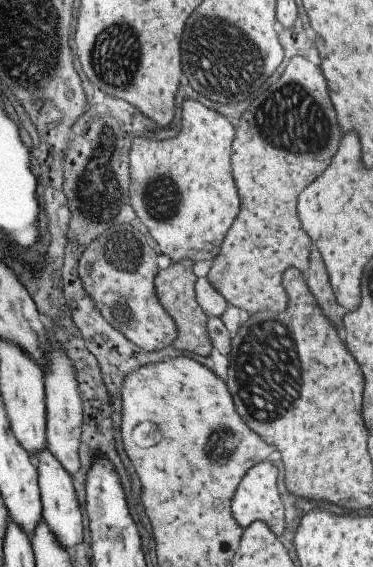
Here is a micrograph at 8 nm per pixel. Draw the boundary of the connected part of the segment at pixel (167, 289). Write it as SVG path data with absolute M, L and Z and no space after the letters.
M183 259L179 262L171 262L164 270L157 270L153 284L159 304L172 318L177 329L177 338L172 343L175 349L182 352L190 352L200 356L209 356L212 346L207 336L205 322L207 316L200 309L195 300L195 281L197 278L192 273L193 264L190 260Z

